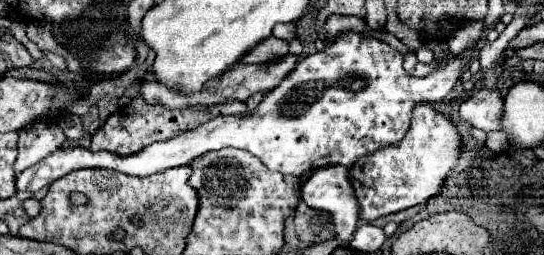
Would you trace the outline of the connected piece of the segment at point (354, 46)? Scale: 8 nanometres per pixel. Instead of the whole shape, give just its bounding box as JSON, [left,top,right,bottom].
[16,30,464,192]

